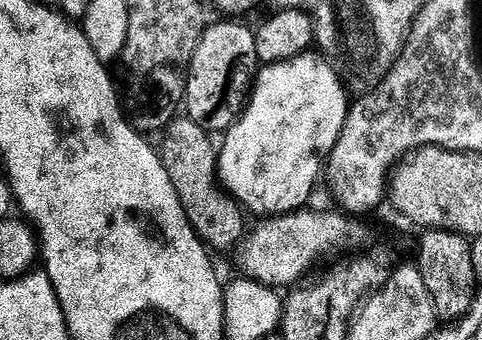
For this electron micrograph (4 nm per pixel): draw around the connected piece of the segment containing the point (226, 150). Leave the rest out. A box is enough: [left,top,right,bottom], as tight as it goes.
[218,50,349,218]

